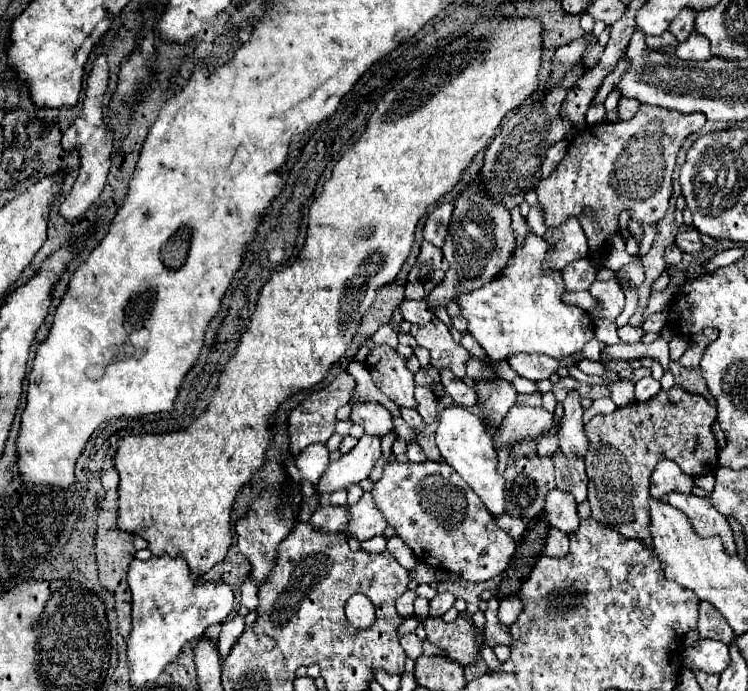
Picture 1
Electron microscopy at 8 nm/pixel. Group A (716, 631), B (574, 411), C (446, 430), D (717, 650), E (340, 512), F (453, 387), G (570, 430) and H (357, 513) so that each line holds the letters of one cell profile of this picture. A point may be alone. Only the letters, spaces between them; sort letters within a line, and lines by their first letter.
A
B G
C
D
E
F
H

